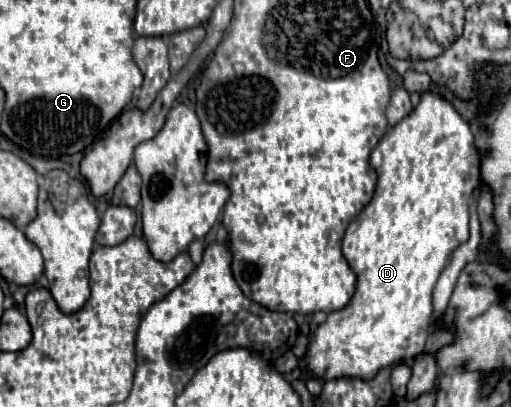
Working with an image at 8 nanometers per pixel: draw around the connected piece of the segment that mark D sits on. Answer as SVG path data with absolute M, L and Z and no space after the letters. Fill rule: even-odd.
M425 91L421 95L421 101L417 107L413 107L411 115L403 117L397 125L393 125L383 137L381 141L377 143L377 147L371 151L371 165L373 169L377 171L377 189L375 189L375 195L371 199L371 203L351 221L351 225L347 227L345 231L345 237L343 237L343 255L345 259L349 261L351 269L355 271L357 275L357 291L353 295L353 299L349 301L347 307L339 309L339 311L333 311L329 313L327 321L323 325L319 325L317 329L311 334L307 352L305 354L306 367L312 373L315 373L317 377L321 379L335 379L335 377L343 377L343 375L357 375L361 379L371 379L377 375L379 369L387 367L387 365L393 365L393 363L399 363L401 359L405 357L415 357L423 351L425 347L425 341L427 341L427 325L429 325L429 317L431 317L431 301L433 301L433 289L435 289L435 283L441 275L441 271L445 269L447 265L447 259L451 255L451 251L461 245L463 241L467 241L469 237L469 220L470 203L473 202L473 191L477 187L477 181L479 181L479 157L477 157L477 151L475 151L475 143L473 143L473 133L469 129L469 123L459 115L459 111L439 93L435 91Z

